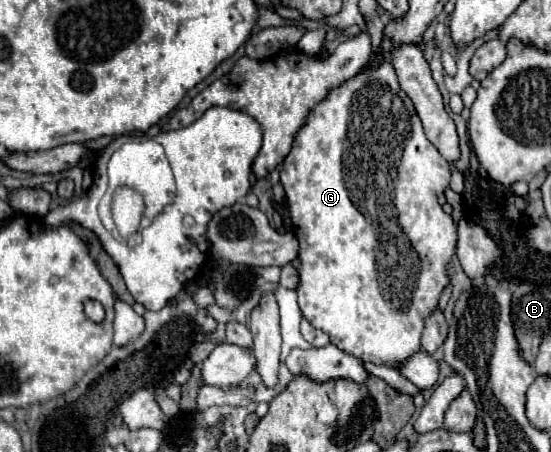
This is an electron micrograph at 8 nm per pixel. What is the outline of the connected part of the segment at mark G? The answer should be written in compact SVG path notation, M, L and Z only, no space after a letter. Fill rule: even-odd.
M383 62L379 68L373 68L369 64L355 78L351 78L343 86L331 90L327 94L327 98L321 100L309 112L307 122L297 132L293 148L283 162L281 184L283 184L285 194L287 194L287 206L289 206L289 214L291 214L292 229L297 240L299 240L299 244L301 244L301 250L299 250L301 268L299 268L299 286L297 286L299 306L301 306L303 316L307 316L315 328L323 330L329 336L331 344L335 344L337 348L341 348L353 356L359 356L361 360L367 360L373 364L385 364L391 368L399 368L407 358L421 352L423 324L437 310L439 296L449 286L447 266L451 264L453 252L455 252L457 226L455 226L453 218L449 214L445 214L441 204L437 202L437 196L441 192L445 192L445 188L449 186L449 178L451 178L449 162L443 160L443 156L439 156L439 152L427 140L413 102L409 100L409 96L405 92L401 92L401 88L397 84L397 76L395 76L391 62Z

